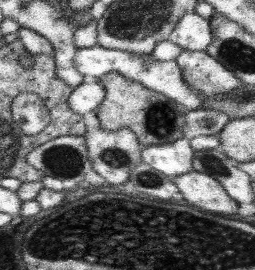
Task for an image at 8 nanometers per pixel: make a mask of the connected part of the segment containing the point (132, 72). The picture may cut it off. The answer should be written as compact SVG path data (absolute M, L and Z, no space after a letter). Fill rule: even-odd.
M95 45L94 47L77 48L77 52L73 56L73 63L75 63L77 71L85 77L85 83L115 70L126 78L141 83L143 87L151 89L155 93L161 93L161 95L173 100L184 110L203 108L203 101L189 91L188 85L183 80L183 72L181 72L181 68L179 68L175 60L153 61L153 59L141 59L141 54L139 53L106 49L105 47Z

